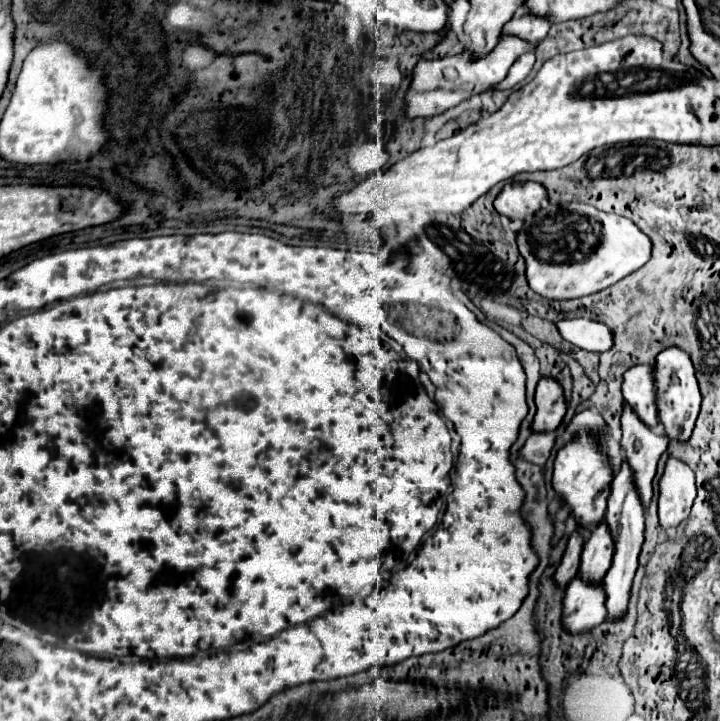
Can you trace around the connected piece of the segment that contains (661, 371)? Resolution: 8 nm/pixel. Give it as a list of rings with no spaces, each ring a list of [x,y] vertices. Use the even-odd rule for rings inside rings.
[[[667,348],[657,356],[655,364],[655,378],[657,378],[657,408],[659,420],[667,426],[689,426],[689,414],[697,418],[697,410],[701,406],[701,392],[695,378],[695,366],[691,358],[681,348]],[[673,410],[673,412],[667,412]],[[669,414],[669,416],[665,416]]]

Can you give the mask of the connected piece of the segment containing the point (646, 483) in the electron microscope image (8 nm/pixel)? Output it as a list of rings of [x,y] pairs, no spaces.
[[[629,404],[623,406],[621,428],[623,428],[621,446],[625,448],[627,462],[633,468],[633,478],[641,494],[641,502],[643,506],[649,506],[651,496],[653,496],[651,482],[657,470],[657,462],[661,454],[667,450],[669,436],[655,434],[651,428],[647,428],[647,424],[643,424],[639,416],[635,416]]]

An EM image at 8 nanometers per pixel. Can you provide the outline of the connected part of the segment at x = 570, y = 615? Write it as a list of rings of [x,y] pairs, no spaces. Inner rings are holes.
[[[579,576],[571,580],[565,588],[565,600],[563,600],[563,622],[565,626],[579,634],[587,628],[593,628],[601,624],[607,618],[605,608],[605,592],[603,584],[587,582]]]

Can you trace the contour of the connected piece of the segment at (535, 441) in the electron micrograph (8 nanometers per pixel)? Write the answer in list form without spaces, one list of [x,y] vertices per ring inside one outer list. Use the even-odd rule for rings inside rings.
[[[533,432],[527,438],[521,454],[525,460],[543,466],[549,458],[553,446],[555,446],[555,432]]]

